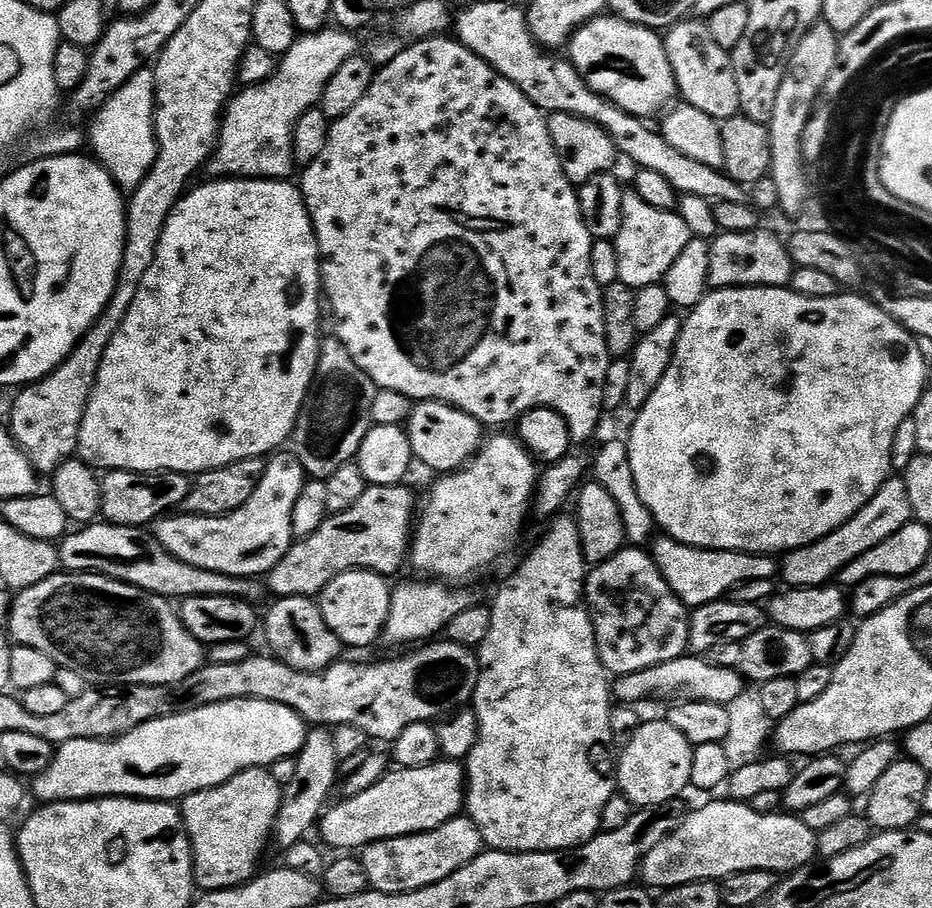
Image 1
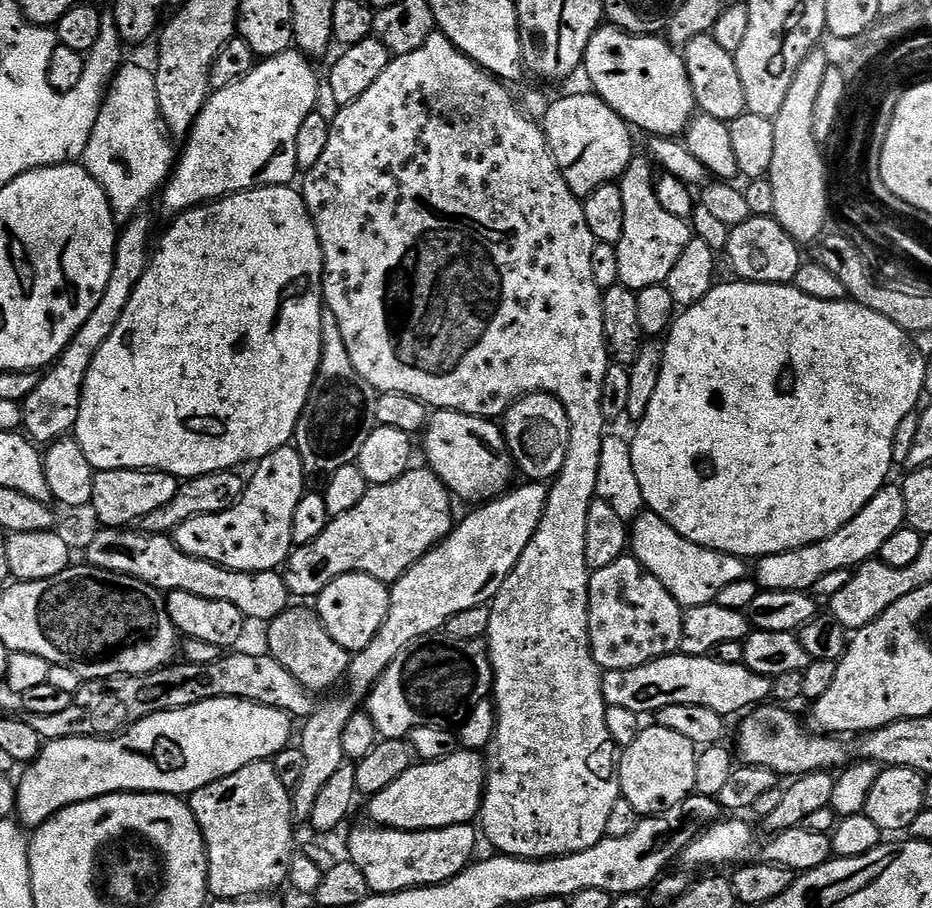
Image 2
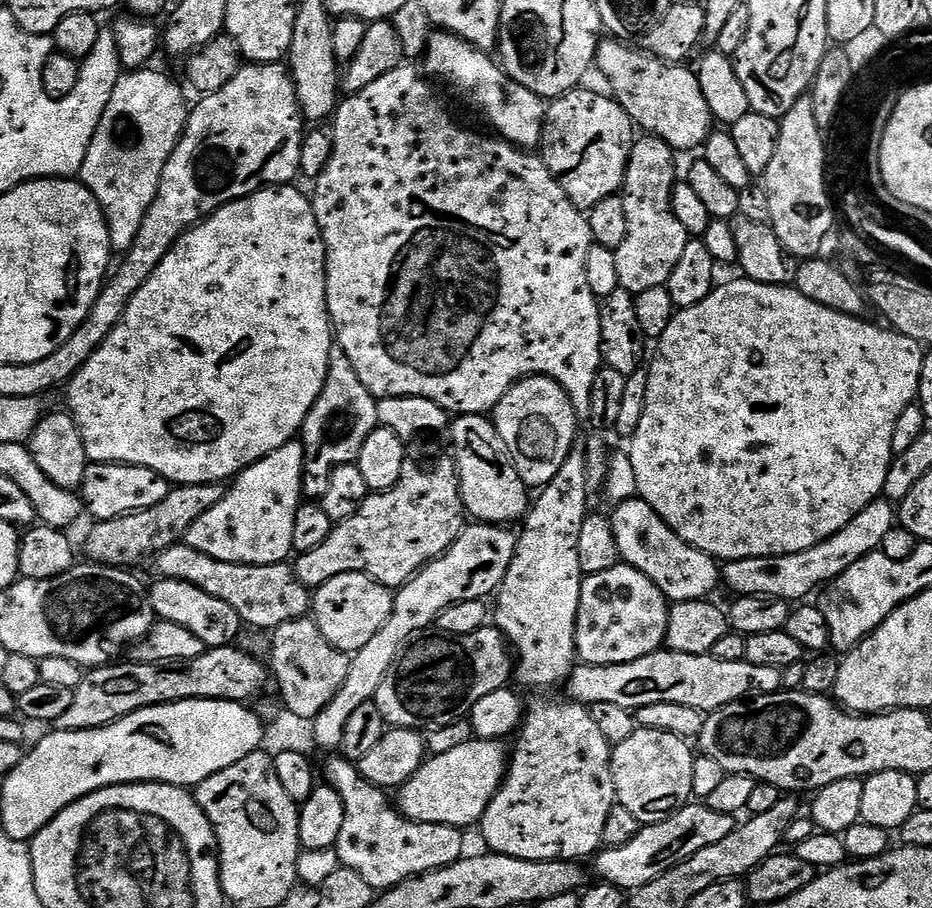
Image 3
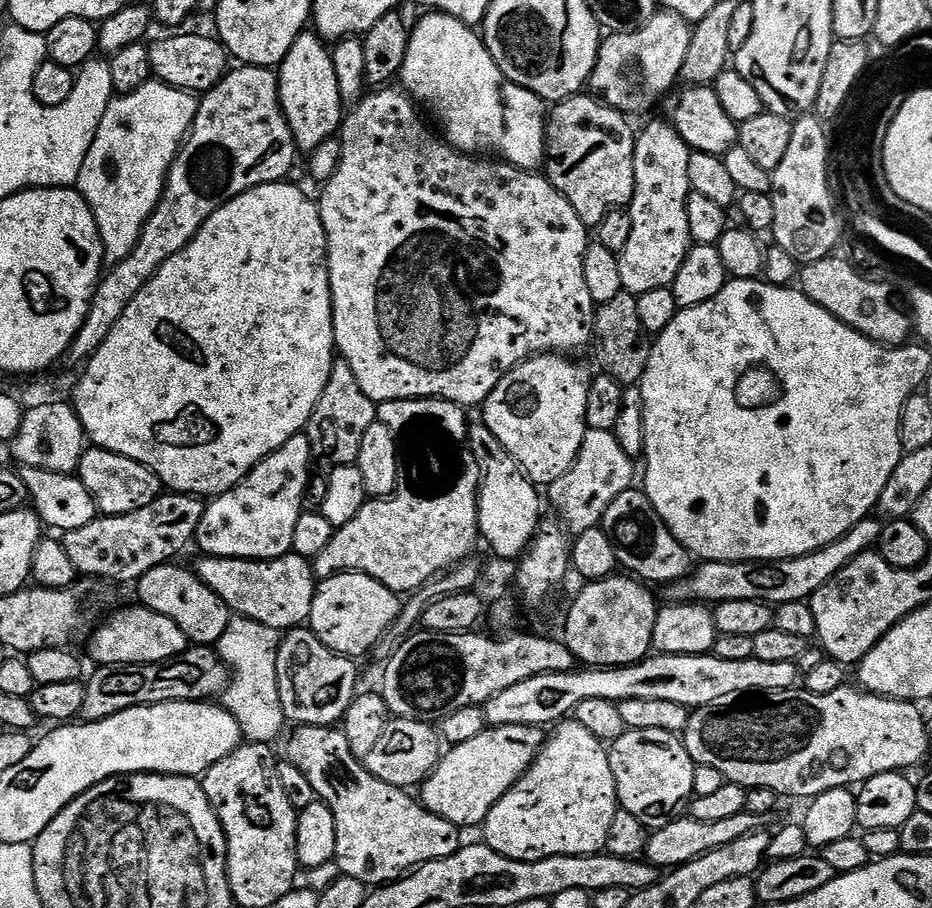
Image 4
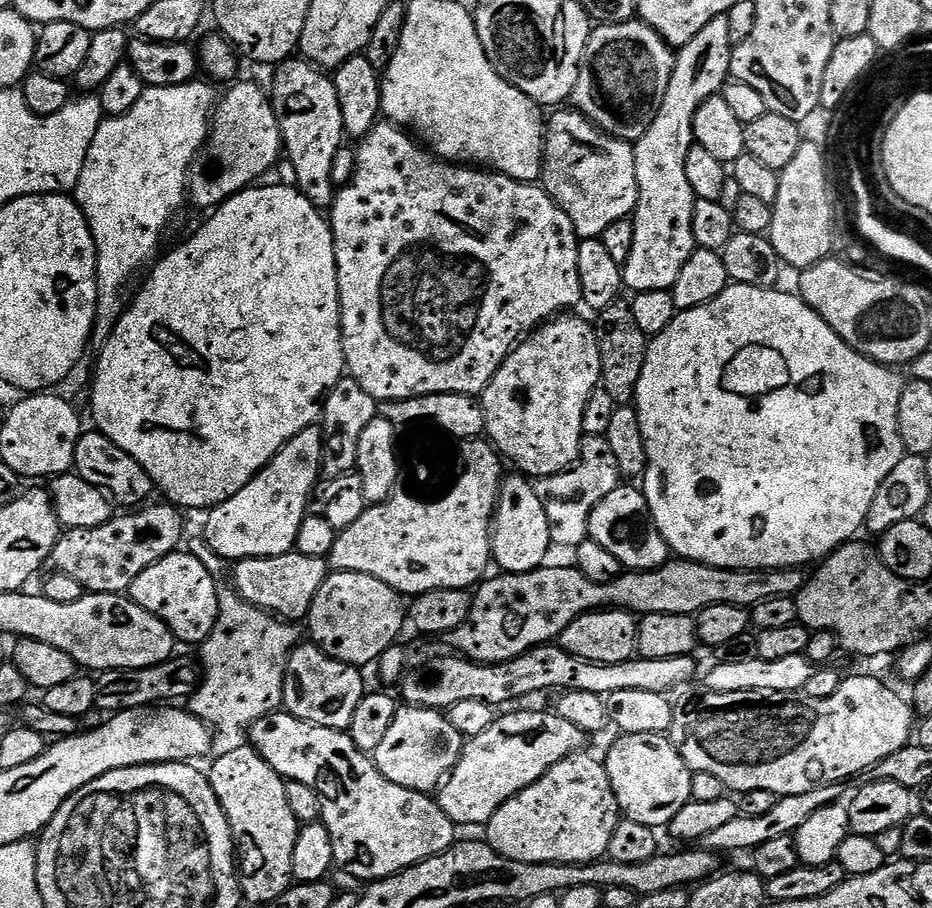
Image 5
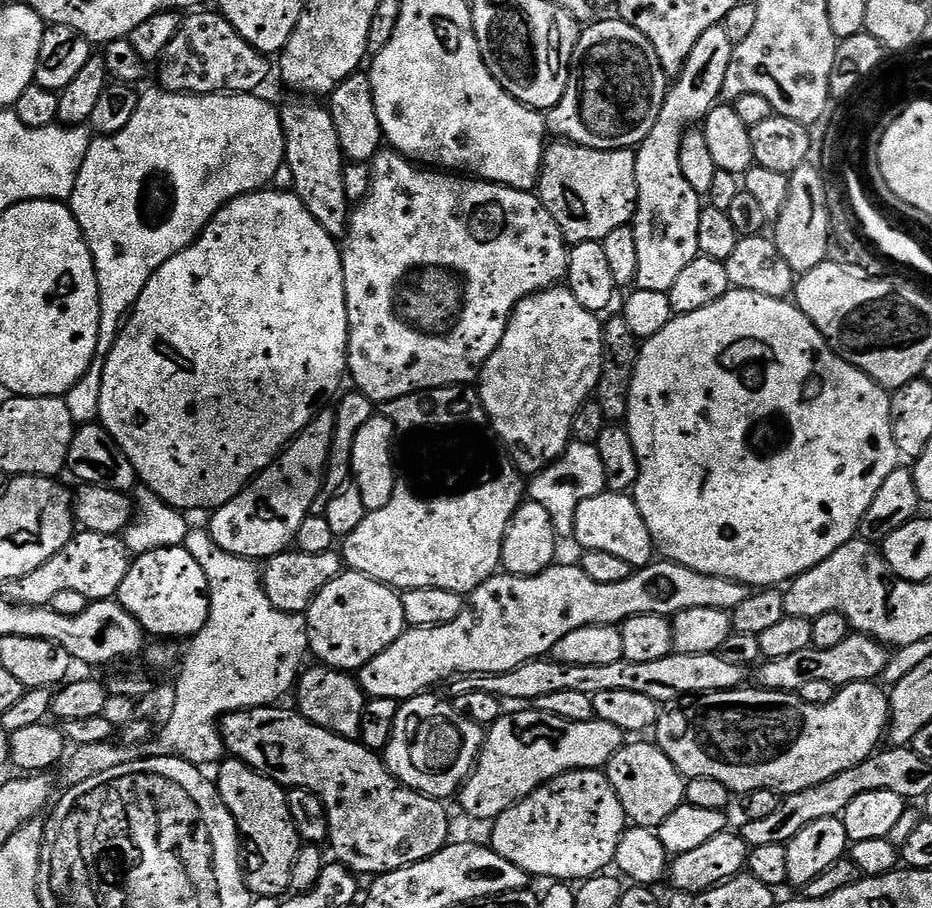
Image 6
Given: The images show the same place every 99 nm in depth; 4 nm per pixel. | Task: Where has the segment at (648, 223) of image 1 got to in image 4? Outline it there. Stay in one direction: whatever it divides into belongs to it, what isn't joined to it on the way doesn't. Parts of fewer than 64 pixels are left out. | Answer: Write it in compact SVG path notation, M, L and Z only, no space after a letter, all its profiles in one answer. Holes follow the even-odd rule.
M656 120L639 129L634 150L634 178L636 189L630 211L634 230L626 250L619 253L622 286L636 296L650 294L650 290L671 288L686 254L693 246L690 221L686 218L686 202L692 191L688 171L690 149L671 123Z

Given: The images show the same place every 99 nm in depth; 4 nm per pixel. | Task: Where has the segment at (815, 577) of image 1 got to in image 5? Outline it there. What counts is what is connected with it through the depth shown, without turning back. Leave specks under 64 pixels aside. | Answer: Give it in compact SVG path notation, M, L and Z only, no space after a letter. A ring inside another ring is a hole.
M679 558L669 559L668 563L660 568L655 568L649 572L625 571L619 578L609 584L591 584L575 566L568 568L551 568L545 566L537 568L535 572L527 572L526 574L496 574L496 577L485 579L483 583L475 589L472 597L472 609L466 618L466 622L462 622L462 626L458 626L450 633L450 641L452 640L453 649L458 650L459 655L468 657L469 660L477 660L480 664L501 664L507 660L518 658L524 652L528 652L532 648L536 648L539 644L551 644L559 637L560 633L566 630L566 626L570 626L570 622L574 622L579 616L583 616L585 612L599 610L602 608L627 608L633 614L640 616L649 616L650 614L682 614L683 616L695 617L704 608L709 608L715 604L729 604L730 606L738 606L739 608L751 609L752 605L758 602L766 602L766 598L778 598L779 596L795 597L800 587L804 585L806 576L799 568L764 568L761 572L751 572L750 570L738 570L737 568L715 568L709 564L699 564L693 560L681 560Z

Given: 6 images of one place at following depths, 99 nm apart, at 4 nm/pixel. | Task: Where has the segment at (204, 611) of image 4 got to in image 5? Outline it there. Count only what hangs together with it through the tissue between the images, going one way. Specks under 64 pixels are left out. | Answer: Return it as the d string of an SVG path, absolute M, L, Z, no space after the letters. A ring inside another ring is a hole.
M177 550L154 562L128 587L127 595L154 618L166 622L181 645L200 646L210 637L219 618L218 580L210 570L188 550Z

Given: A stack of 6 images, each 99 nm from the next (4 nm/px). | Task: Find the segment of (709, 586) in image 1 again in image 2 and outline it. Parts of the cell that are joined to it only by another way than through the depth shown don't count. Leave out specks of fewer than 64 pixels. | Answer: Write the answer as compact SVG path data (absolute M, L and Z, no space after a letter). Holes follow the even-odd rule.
M644 510L630 524L630 552L637 562L687 610L694 606L706 606L719 601L720 596L731 584L736 584L744 576L745 561L739 556L716 552L713 548L703 548L678 534L658 514Z

